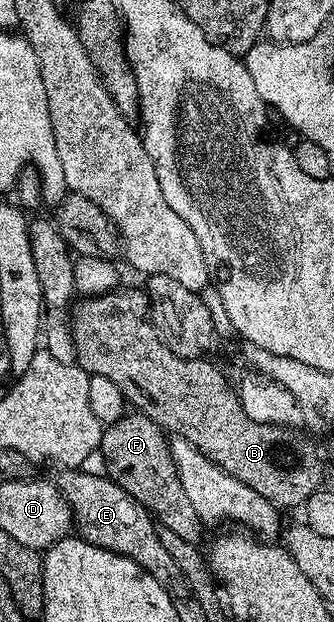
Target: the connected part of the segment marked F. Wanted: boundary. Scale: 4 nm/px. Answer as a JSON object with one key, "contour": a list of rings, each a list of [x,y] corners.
{"contour":[[[131,411],[108,424],[104,428],[97,453],[98,456],[103,456],[103,461],[107,464],[106,476],[129,491],[133,499],[147,506],[160,526],[175,531],[183,540],[194,543],[199,541],[198,537],[205,529],[204,522],[193,511],[189,495],[185,495],[185,487],[181,485],[177,467],[173,463],[168,434],[152,417]]]}

